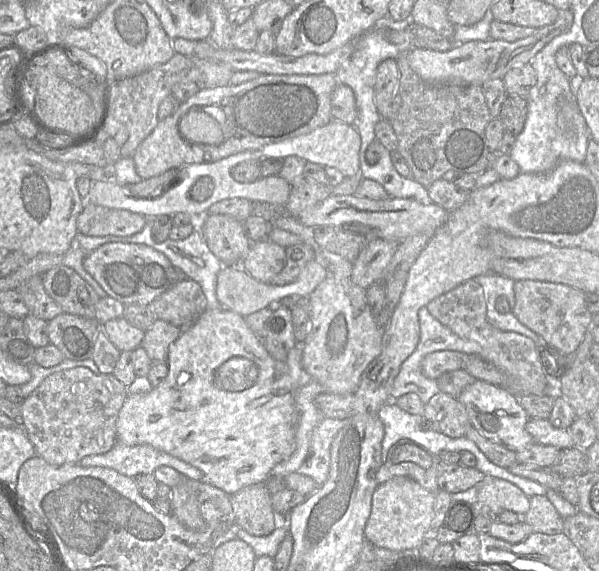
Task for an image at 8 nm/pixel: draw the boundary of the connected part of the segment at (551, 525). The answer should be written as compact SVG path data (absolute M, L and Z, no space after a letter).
M533 496L530 508L522 520L531 526L533 532L547 535L565 533L563 518L546 496Z

